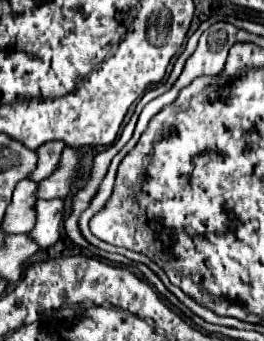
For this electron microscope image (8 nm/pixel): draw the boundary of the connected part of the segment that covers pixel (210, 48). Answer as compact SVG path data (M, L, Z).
M214 23L210 25L202 37L200 37L200 43L198 43L198 49L194 51L194 55L186 61L184 65L184 71L182 75L178 77L178 81L172 85L172 89L168 89L164 95L152 99L140 113L138 117L138 123L150 123L150 119L168 103L172 103L180 89L190 85L196 77L200 75L216 75L222 71L224 63L226 63L226 55L228 55L228 49L238 41L236 39L238 35L238 29L232 25L232 23Z

